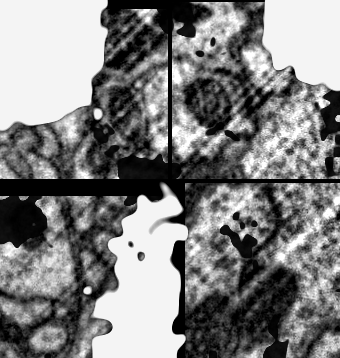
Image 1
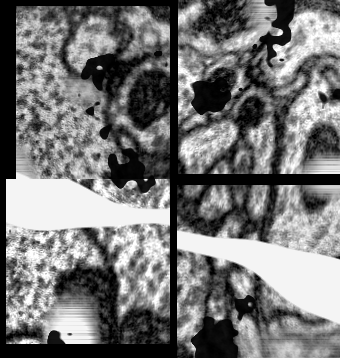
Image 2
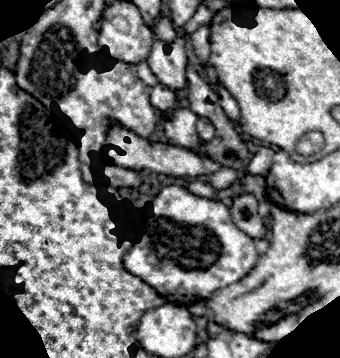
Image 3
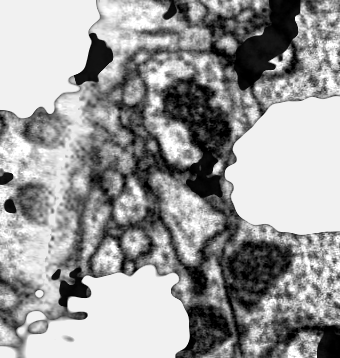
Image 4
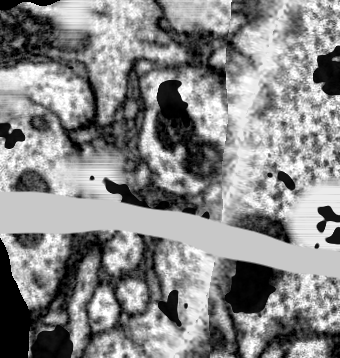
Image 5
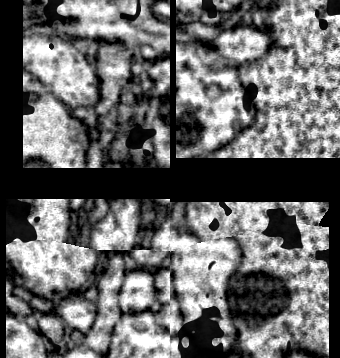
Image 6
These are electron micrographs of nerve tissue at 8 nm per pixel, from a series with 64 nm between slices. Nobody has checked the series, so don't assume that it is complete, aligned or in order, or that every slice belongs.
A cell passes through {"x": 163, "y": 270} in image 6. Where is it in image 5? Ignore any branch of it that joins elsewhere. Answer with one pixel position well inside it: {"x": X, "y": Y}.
{"x": 133, "y": 292}

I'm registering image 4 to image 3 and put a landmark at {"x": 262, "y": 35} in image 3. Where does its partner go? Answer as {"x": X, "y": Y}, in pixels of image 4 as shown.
{"x": 10, "y": 249}

